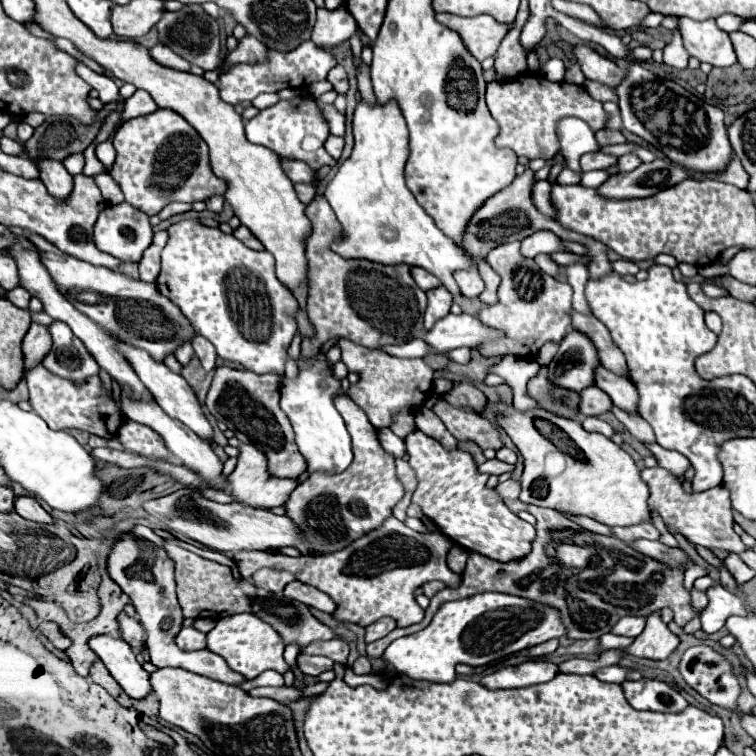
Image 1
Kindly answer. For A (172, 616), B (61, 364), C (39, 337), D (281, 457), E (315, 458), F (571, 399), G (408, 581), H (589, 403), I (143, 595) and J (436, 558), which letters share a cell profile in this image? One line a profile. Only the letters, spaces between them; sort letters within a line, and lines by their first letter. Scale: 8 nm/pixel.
A I
B
C
D
E
F
G J
H

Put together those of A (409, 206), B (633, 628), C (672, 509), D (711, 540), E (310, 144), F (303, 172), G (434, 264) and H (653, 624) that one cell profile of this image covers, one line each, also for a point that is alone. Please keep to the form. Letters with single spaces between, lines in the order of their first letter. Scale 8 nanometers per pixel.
A G
B
C D
E
F
H

